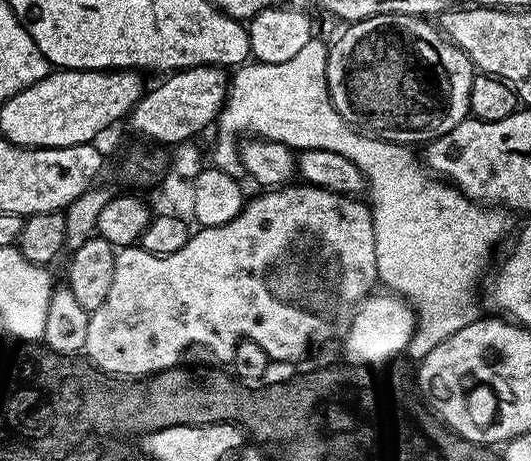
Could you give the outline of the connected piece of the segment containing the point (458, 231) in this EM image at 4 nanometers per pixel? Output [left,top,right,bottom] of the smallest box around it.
[217,38,507,358]

